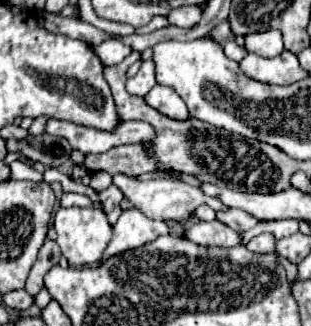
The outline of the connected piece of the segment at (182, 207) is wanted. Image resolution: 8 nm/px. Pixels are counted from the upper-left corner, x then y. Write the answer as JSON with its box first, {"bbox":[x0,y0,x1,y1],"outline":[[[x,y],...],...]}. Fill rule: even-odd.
{"bbox":[113,174,225,222],"outline":[[[115,174],[113,176],[113,184],[121,188],[121,192],[125,194],[125,198],[131,200],[131,204],[141,210],[147,218],[153,220],[173,220],[173,222],[187,222],[193,212],[197,210],[197,206],[201,204],[209,204],[213,210],[225,210],[225,206],[221,206],[221,202],[217,202],[217,198],[209,198],[205,194],[201,194],[199,188],[189,186],[181,180],[169,180],[169,178],[157,178],[157,180],[137,180],[137,178],[129,178],[125,174]]]}

